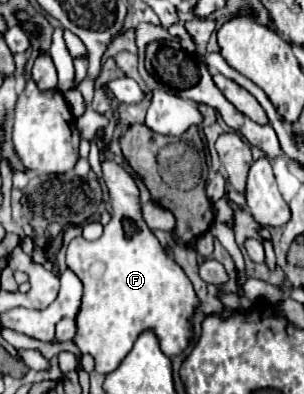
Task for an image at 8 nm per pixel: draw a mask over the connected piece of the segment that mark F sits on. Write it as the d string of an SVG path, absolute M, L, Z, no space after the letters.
M103 160L103 180L111 198L111 220L105 226L105 232L99 240L89 242L83 236L75 238L69 248L67 248L67 266L77 274L77 278L83 284L83 304L77 314L77 334L75 334L75 344L83 354L91 354L95 358L95 370L101 374L109 374L119 368L123 358L129 354L133 348L133 342L137 336L153 328L161 350L169 356L175 358L181 352L187 350L189 342L193 340L193 324L191 318L199 308L199 298L193 290L193 284L181 270L181 266L167 256L159 240L155 238L153 230L147 226L143 218L143 204L139 200L139 188L135 180L125 172L123 166L119 166L113 160Z

